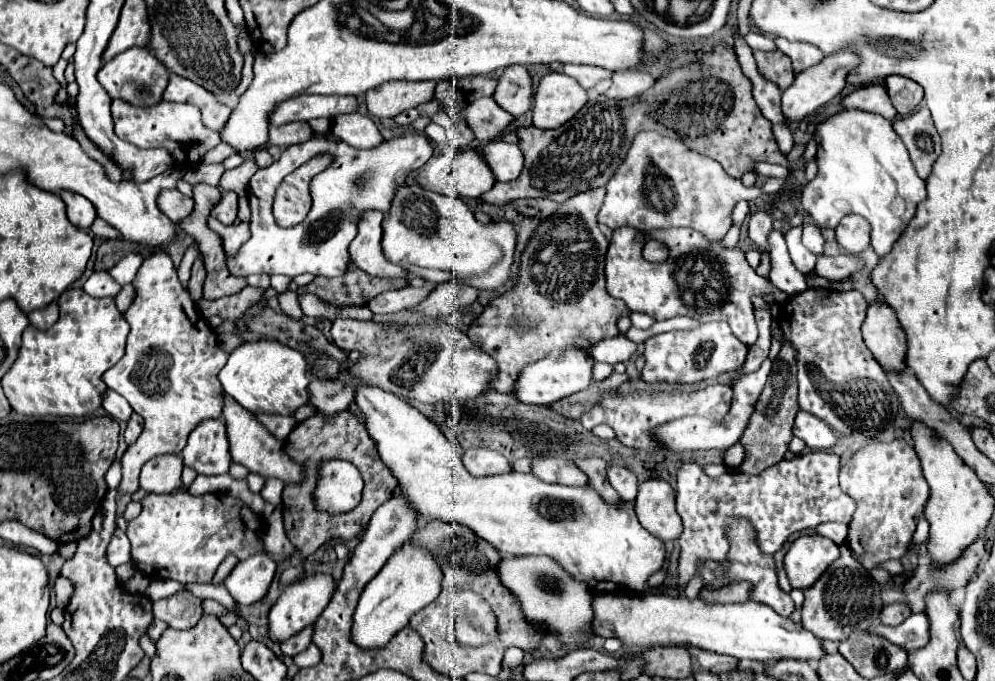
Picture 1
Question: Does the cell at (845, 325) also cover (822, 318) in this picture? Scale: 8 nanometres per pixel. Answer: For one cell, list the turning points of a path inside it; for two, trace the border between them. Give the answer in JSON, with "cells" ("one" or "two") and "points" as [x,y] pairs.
{"cells":"one","points":[[834,323]]}

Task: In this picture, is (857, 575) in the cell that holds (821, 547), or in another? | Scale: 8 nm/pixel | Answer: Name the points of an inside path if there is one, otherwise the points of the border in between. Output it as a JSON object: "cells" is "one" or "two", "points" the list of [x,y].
{"cells":"two","points":[[803,591],[813,586],[814,582],[826,571],[826,568],[838,558],[840,555],[839,545]]}

